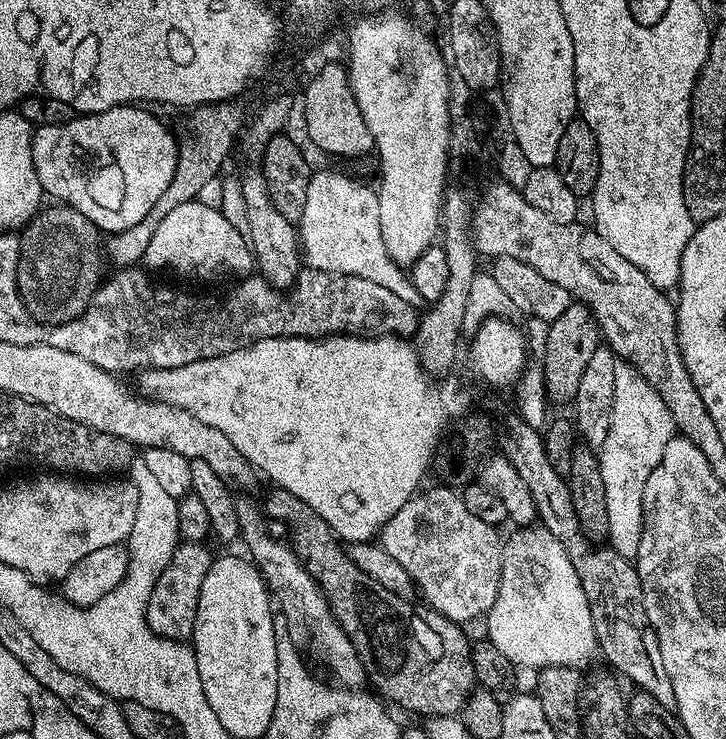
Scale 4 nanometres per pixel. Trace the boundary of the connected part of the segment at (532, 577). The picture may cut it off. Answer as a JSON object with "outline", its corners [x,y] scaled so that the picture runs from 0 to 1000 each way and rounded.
{"outline":[[[716,712],[705,719],[711,720],[702,721],[693,732],[691,782],[686,793],[686,809],[680,815],[678,824],[672,827],[669,835],[669,843],[672,843],[672,855],[669,855],[671,865],[678,866],[680,874],[686,874],[686,880],[691,880],[691,885],[697,885],[697,890],[702,890],[707,901],[715,901],[718,905],[720,905],[719,903],[736,904],[734,907],[745,907],[752,903],[807,905],[806,903],[815,892],[822,892],[824,873],[821,859],[815,851],[815,820],[807,809],[807,798],[802,798],[802,788],[796,782],[796,771],[791,771],[791,760],[785,760],[780,744],[774,739],[774,733],[769,733],[769,728],[763,728],[763,723],[758,723],[758,717],[752,717],[748,712]]]}

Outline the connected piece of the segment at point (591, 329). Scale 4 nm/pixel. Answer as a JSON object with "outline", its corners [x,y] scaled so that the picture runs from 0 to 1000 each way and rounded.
{"outline":[[[789,409],[775,425],[769,425],[753,440],[755,451],[749,455],[749,525],[755,529],[756,543],[777,547],[792,543],[796,533],[796,517],[802,513],[802,501],[807,501],[807,490],[813,490],[818,474],[828,470],[826,442],[818,425],[807,413]]]}

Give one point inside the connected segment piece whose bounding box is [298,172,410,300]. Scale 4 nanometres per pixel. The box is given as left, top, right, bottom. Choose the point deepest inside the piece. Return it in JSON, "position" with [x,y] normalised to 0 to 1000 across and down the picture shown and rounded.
{"position":[470,315]}

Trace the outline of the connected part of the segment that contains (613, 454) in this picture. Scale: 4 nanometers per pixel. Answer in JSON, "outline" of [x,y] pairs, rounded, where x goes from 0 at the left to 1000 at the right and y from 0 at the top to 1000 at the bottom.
{"outline":[[[851,490],[846,495],[846,549],[840,566],[840,585],[835,587],[835,598],[824,608],[829,652],[835,658],[835,690],[840,700],[840,717],[836,735],[857,755],[875,759],[879,737],[884,735],[884,712],[887,691],[884,690],[884,663],[890,658],[890,647],[901,641],[901,631],[912,625],[912,609],[917,609],[917,598],[933,589],[931,572],[917,555],[917,544],[879,506],[879,501],[864,490]]]}

